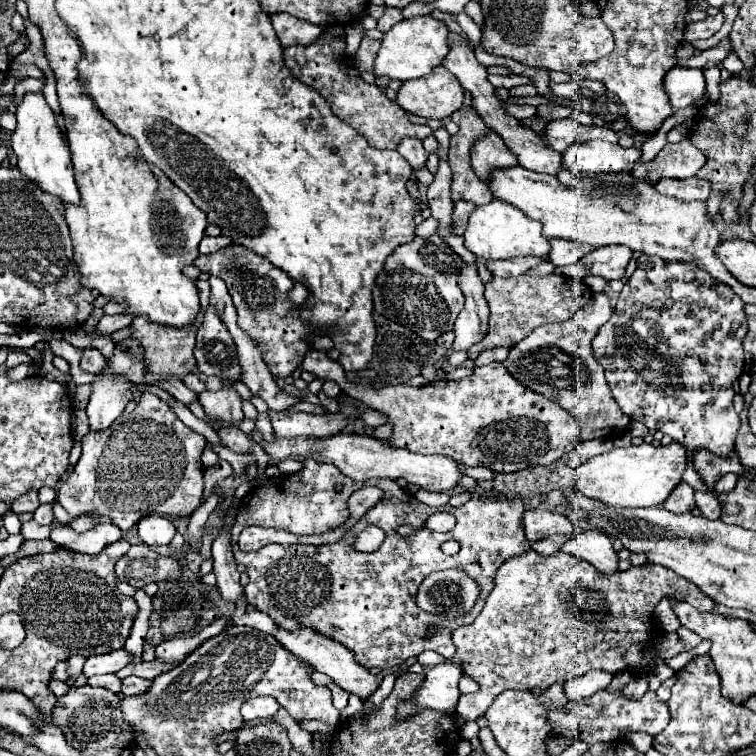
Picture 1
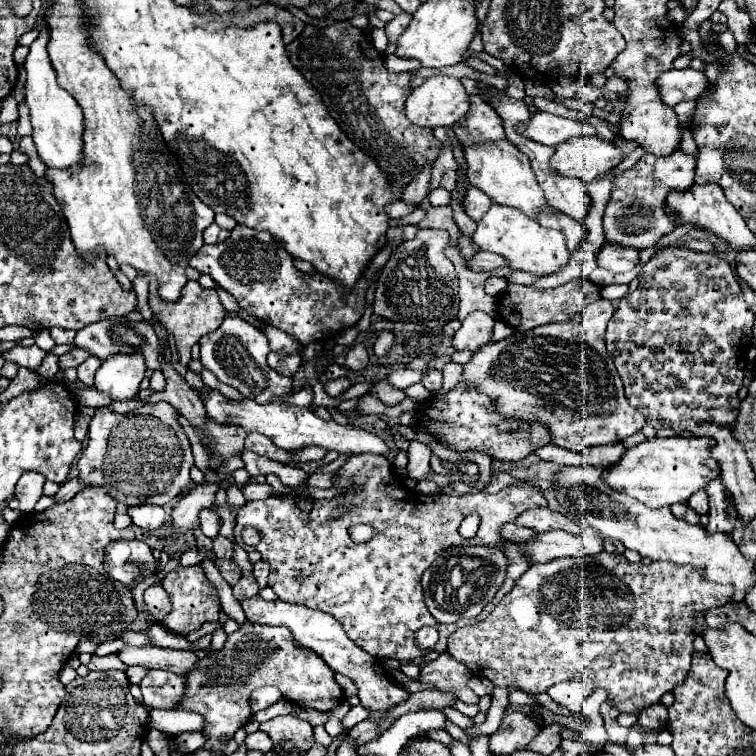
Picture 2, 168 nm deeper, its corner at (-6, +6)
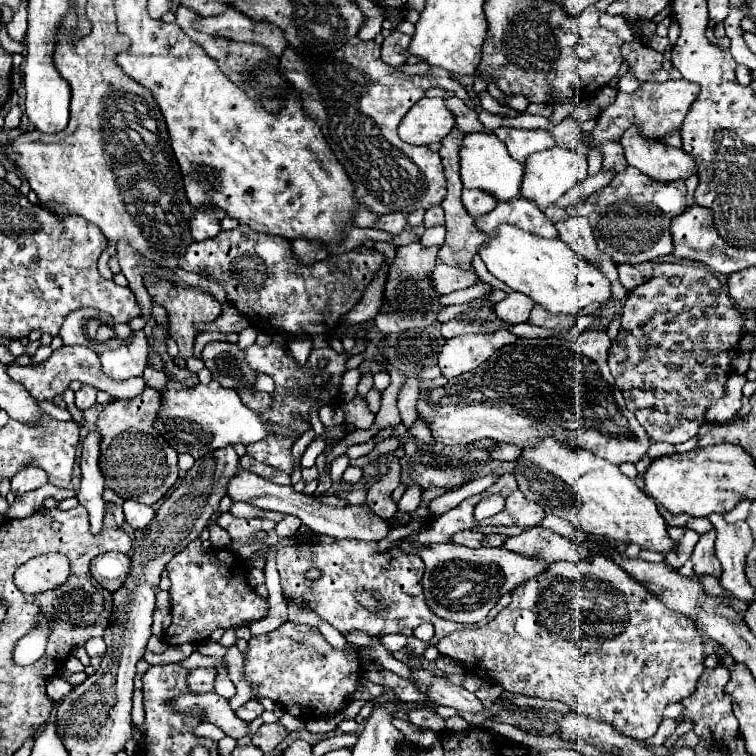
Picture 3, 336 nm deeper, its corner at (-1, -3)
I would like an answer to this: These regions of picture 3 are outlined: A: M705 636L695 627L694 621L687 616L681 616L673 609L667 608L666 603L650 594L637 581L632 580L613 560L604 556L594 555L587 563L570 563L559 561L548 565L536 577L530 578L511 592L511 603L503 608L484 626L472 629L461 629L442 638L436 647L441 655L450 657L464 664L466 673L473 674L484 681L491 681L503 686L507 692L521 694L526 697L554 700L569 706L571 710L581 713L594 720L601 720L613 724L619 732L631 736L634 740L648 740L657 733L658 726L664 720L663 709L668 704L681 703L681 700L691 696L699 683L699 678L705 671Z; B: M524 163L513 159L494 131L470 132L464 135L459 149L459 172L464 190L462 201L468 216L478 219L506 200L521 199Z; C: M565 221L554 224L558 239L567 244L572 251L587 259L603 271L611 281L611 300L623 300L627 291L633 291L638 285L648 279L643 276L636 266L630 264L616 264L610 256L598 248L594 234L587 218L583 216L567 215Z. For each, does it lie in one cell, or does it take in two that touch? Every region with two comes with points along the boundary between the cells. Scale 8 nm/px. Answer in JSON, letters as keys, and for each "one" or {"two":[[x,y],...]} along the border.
{"A":"one","B":{"two":[[464,188],[486,191],[498,202]]},"C":{"two":[[618,265],[618,280],[627,290]]}}

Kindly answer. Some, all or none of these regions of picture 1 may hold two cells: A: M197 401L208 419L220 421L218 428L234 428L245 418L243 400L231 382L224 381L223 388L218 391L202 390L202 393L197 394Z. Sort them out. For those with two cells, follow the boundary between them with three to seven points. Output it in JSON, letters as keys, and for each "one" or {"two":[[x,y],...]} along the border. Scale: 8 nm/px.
{"A":"one"}

